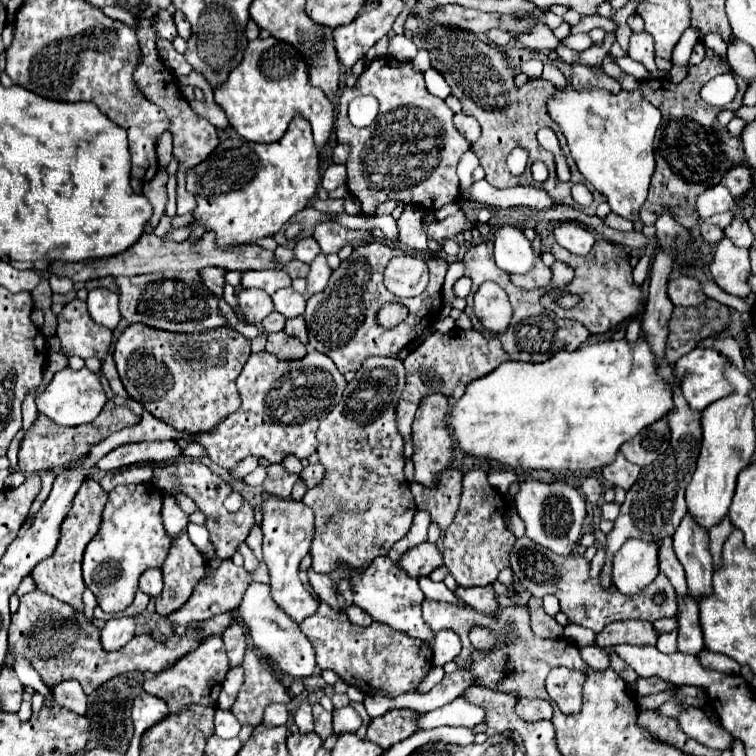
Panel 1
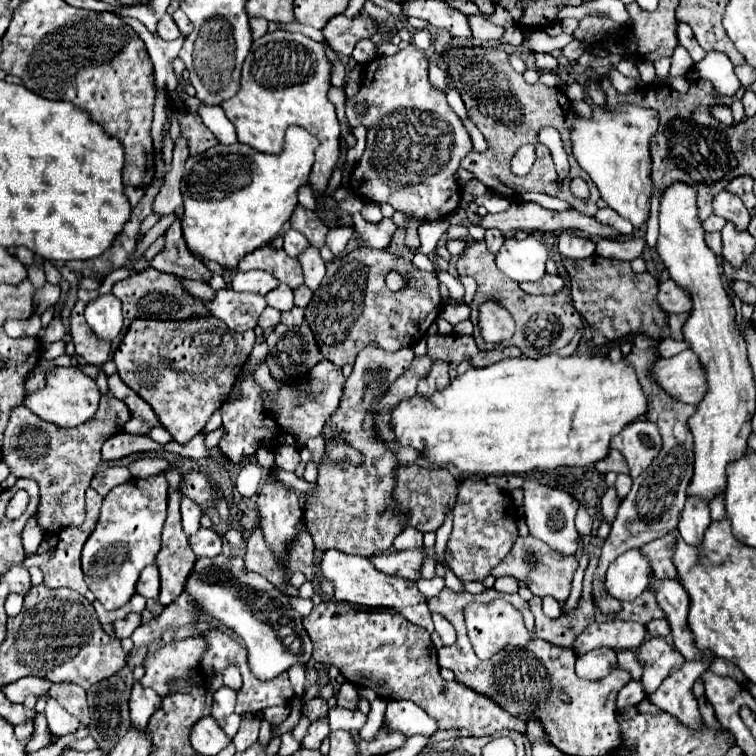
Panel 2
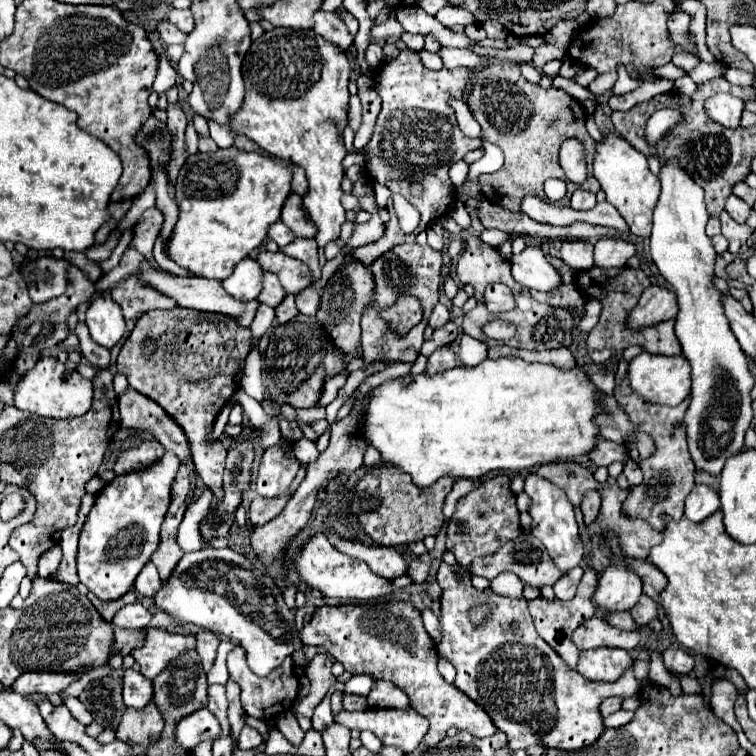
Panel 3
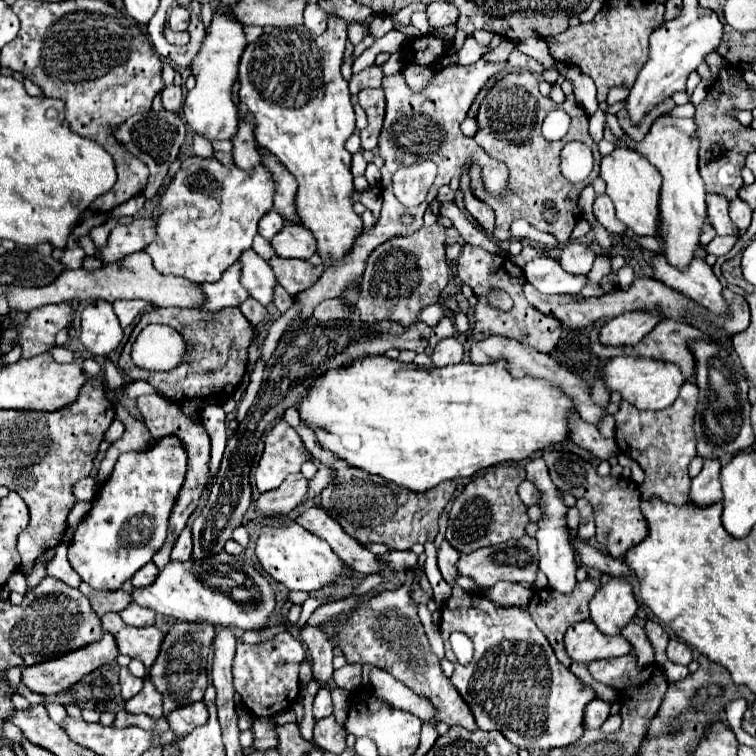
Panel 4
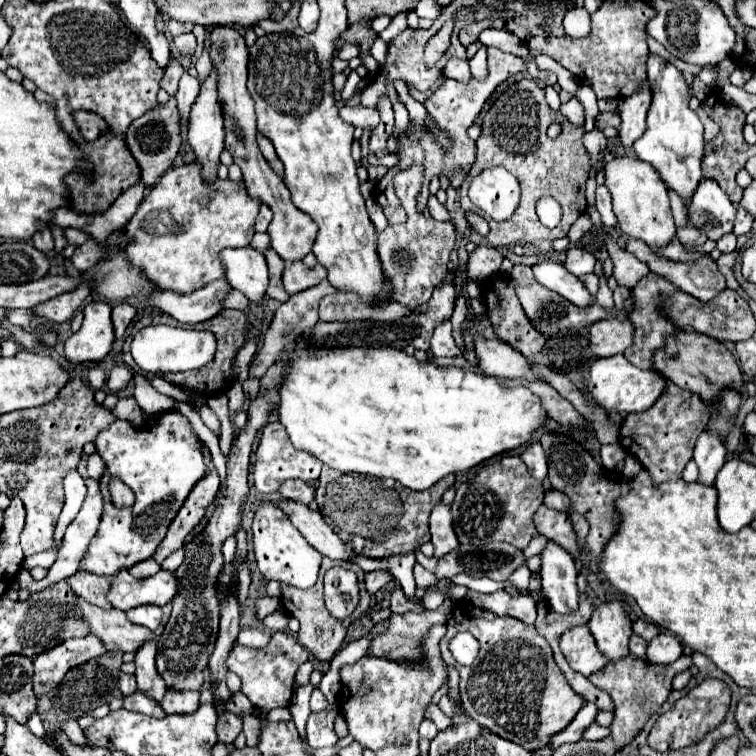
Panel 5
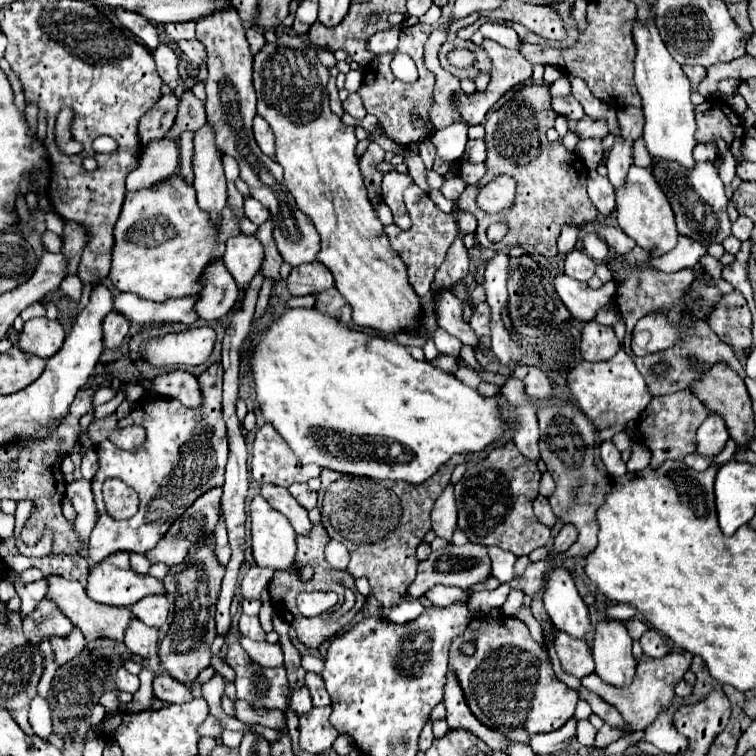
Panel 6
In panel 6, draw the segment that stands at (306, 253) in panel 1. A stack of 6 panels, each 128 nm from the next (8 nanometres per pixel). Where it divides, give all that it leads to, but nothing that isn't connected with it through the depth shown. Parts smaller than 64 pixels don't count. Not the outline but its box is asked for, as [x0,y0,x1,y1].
[244,198,270,224]

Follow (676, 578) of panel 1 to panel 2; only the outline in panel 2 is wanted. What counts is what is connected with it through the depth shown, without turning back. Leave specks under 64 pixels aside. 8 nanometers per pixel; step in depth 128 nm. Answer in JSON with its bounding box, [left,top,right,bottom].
[642,534,678,580]

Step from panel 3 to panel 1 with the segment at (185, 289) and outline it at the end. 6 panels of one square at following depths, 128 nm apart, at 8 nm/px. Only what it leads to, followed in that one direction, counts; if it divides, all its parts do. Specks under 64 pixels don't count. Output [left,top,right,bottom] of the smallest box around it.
[238,288,274,324]

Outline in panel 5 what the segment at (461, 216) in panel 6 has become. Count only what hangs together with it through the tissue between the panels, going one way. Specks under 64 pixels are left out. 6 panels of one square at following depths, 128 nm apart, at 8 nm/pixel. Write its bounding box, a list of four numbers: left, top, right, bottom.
[466,212,490,236]

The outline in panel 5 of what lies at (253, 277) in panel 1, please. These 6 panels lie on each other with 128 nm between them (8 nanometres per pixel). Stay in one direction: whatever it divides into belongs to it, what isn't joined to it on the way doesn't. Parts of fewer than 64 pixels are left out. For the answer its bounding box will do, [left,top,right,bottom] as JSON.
[148,278,230,324]

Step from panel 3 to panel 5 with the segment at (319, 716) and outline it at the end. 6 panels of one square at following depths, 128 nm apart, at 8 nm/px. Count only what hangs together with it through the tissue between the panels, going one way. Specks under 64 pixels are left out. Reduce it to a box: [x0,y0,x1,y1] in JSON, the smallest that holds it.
[310,690,328,712]

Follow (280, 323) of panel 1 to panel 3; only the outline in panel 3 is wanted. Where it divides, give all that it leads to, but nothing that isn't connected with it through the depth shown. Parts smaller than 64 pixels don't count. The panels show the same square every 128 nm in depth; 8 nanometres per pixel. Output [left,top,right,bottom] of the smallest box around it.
[250,304,276,338]

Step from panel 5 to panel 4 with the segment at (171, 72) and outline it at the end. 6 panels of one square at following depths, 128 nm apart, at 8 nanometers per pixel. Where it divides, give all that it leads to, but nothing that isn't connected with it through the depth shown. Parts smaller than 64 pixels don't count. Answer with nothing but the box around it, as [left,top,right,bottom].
[162,86,182,114]

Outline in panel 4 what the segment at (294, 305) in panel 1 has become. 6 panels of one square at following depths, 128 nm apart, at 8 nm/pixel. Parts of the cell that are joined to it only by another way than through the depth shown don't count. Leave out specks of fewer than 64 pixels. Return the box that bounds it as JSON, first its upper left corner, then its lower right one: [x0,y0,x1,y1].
[240,250,278,306]

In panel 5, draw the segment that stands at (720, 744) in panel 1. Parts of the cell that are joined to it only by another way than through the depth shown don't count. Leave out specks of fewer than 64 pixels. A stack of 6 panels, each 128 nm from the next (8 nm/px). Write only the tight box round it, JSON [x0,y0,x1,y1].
[648,634,684,664]

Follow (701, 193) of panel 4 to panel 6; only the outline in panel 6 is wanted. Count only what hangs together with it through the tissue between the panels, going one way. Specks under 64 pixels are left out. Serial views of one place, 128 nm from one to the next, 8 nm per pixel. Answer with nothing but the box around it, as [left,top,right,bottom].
[634,20,696,170]

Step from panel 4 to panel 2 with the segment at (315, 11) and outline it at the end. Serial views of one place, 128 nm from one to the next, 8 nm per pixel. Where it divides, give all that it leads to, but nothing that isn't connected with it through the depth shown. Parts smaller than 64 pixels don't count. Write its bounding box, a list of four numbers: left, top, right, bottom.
[324,16,380,58]

